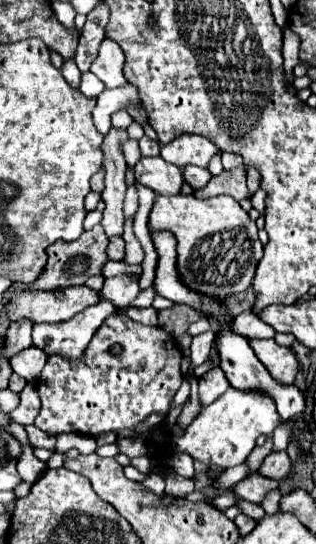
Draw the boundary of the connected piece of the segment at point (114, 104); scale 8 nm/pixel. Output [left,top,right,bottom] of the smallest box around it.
[94,85,140,135]

